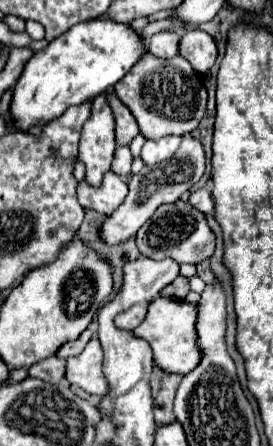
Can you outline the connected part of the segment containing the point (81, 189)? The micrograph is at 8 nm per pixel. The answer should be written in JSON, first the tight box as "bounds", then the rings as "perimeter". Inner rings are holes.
{"bounds":[78,172,128,216],"perimeter":[[[114,172],[104,174],[100,188],[92,188],[84,182],[78,184],[78,202],[86,210],[96,210],[104,216],[110,216],[128,196],[128,184]]]}

